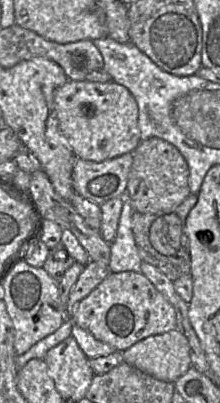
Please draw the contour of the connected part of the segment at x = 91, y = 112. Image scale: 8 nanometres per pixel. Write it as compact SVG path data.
M68 80L54 94L58 127L76 158L103 162L132 153L141 143L138 105L130 91L114 82Z

